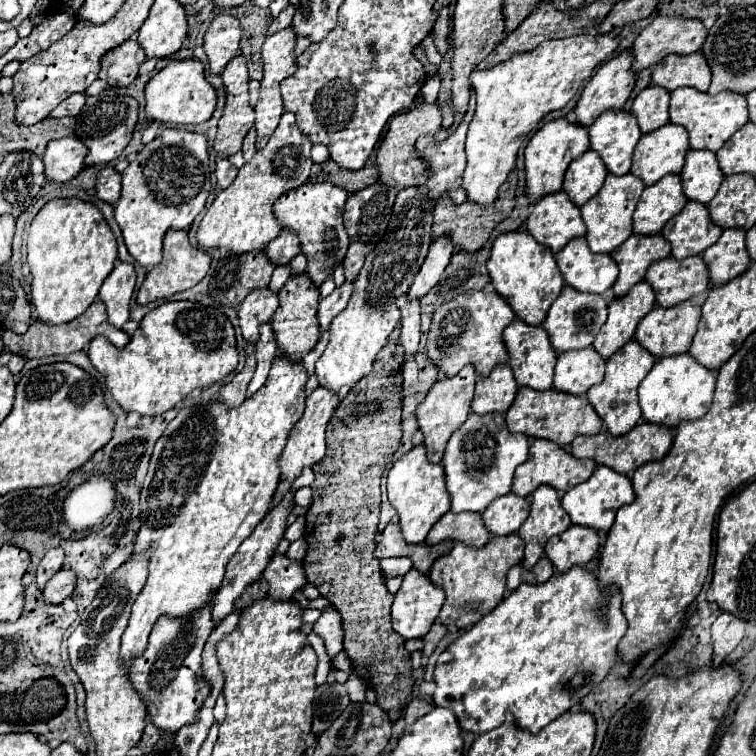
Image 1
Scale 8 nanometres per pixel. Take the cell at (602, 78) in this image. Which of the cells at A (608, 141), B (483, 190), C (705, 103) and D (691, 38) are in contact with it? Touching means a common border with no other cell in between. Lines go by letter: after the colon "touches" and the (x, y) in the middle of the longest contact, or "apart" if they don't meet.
A: touches (604, 112)
B: touches (595, 69)
C: apart
D: touches (632, 62)

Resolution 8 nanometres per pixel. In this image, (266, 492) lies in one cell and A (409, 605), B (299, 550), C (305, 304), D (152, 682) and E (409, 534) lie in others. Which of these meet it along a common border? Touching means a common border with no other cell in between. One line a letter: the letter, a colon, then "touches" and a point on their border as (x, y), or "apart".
A: apart
B: apart
C: touches (288, 358)
D: touches (170, 616)
E: apart

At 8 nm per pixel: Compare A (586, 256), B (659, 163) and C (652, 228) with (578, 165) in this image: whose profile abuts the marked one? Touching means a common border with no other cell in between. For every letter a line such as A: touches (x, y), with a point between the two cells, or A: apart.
A: apart
B: apart
C: apart

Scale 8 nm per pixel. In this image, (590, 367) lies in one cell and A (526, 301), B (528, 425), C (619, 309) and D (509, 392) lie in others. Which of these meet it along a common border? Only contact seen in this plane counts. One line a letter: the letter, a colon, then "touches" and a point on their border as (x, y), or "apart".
A: apart
B: touches (568, 393)
C: touches (598, 353)
D: apart

